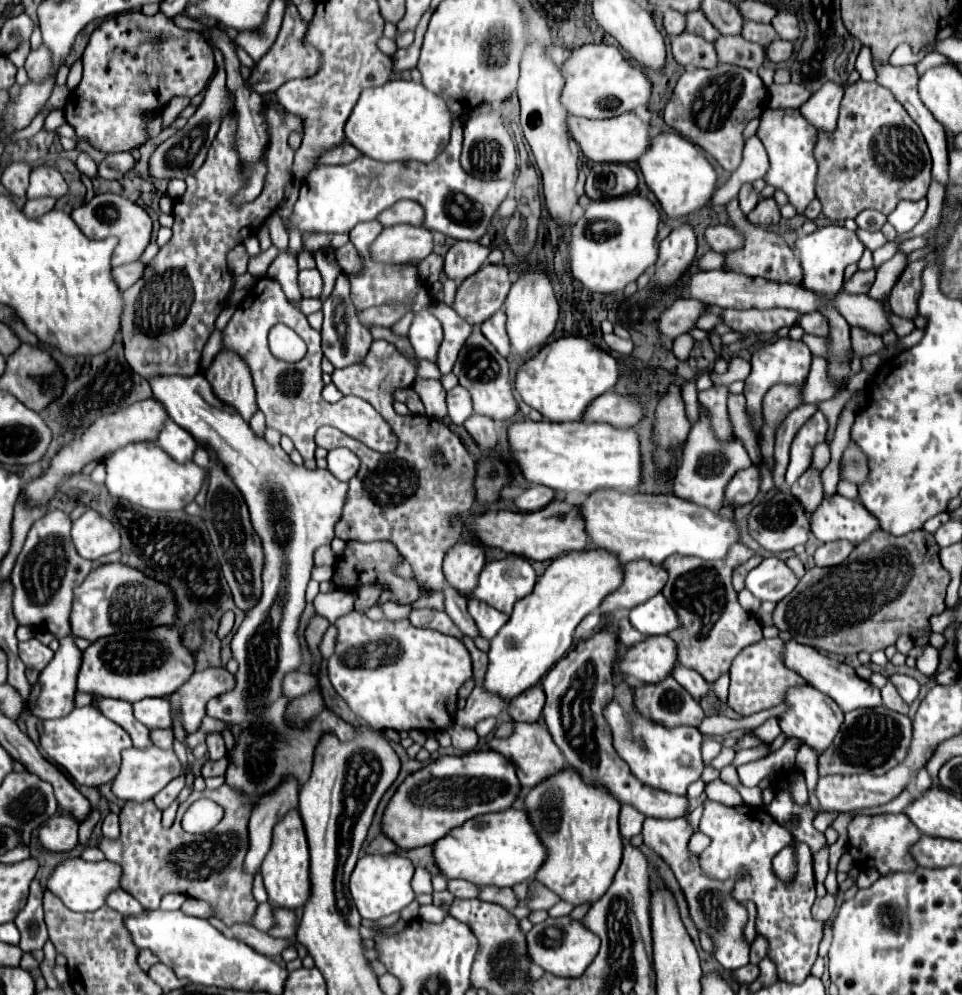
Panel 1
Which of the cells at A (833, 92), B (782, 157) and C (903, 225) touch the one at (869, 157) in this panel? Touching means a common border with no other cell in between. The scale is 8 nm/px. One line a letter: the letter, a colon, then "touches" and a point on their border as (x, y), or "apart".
A: touches (838, 112)
B: touches (818, 166)
C: touches (906, 200)

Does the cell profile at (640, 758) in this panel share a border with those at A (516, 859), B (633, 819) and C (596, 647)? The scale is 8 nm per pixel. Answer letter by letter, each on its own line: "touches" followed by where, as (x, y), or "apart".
A: apart
B: apart
C: touches (625, 760)

